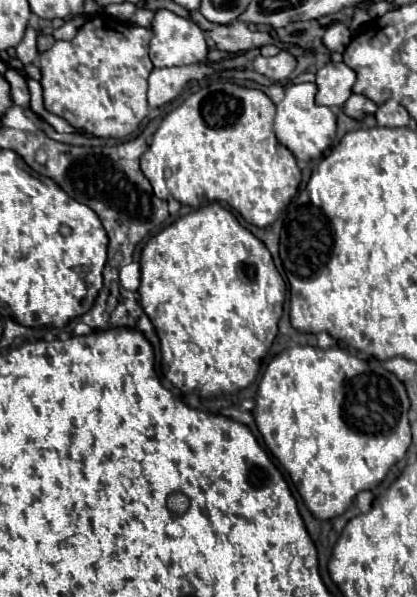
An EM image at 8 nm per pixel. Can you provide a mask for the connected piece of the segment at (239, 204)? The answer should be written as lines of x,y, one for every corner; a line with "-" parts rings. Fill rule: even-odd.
212,82
186,98
182,106
164,116
150,148
140,158
140,168
162,200
174,198
186,206
228,202
248,224
266,228
288,206
300,186
300,168
294,154
274,136
274,104
262,90
240,88
230,82

